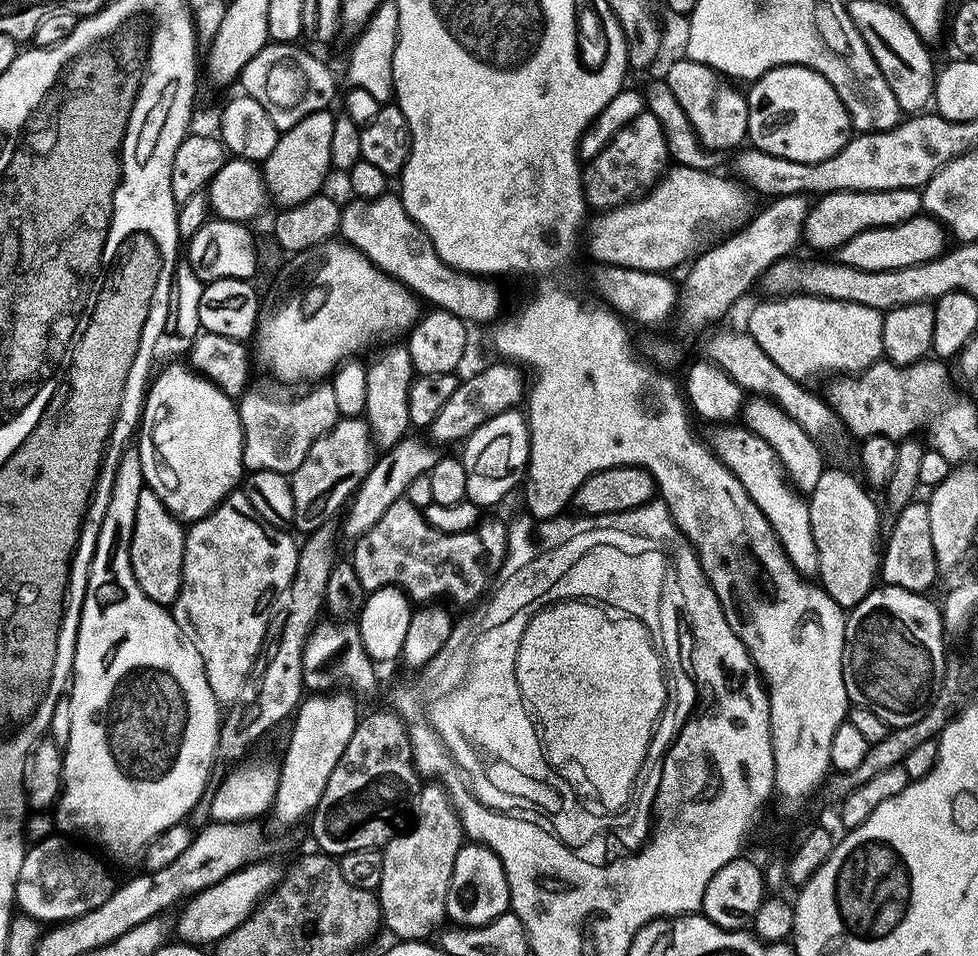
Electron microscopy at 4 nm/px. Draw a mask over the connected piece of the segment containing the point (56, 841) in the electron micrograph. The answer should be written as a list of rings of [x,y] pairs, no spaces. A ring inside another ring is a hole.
[[[53,834],[33,843],[21,857],[16,872],[17,907],[25,915],[44,924],[71,921],[83,916],[102,906],[118,887],[117,880],[98,857],[59,835]]]

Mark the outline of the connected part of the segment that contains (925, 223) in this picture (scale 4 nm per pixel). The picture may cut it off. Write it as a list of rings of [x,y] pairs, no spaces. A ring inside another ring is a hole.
[[[927,214],[912,216],[901,224],[885,228],[871,228],[862,234],[854,234],[838,249],[839,263],[856,266],[862,270],[902,270],[906,266],[918,266],[934,260],[945,251],[945,225]]]

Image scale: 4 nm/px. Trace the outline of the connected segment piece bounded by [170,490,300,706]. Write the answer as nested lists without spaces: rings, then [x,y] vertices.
[[[240,490],[231,492],[210,514],[187,525],[184,533],[182,582],[175,602],[170,605],[170,611],[180,633],[192,643],[194,650],[198,650],[206,678],[210,682],[210,690],[221,705],[231,706],[239,701],[242,690],[261,659],[260,647],[268,632],[272,607],[276,599],[279,596],[281,599],[292,585],[300,554],[298,544],[292,541],[291,535],[291,531],[267,524],[258,510],[250,506],[250,498],[246,498]]]

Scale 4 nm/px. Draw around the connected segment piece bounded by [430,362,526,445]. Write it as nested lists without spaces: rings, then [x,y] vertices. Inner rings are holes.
[[[500,362],[504,364],[492,364],[473,376],[468,376],[457,383],[454,394],[446,401],[446,406],[438,410],[438,418],[430,426],[431,439],[437,445],[450,444],[454,440],[463,441],[478,426],[482,426],[490,418],[494,418],[499,412],[507,412],[515,409],[516,404],[525,399],[526,380],[520,377],[521,369],[512,362]]]

